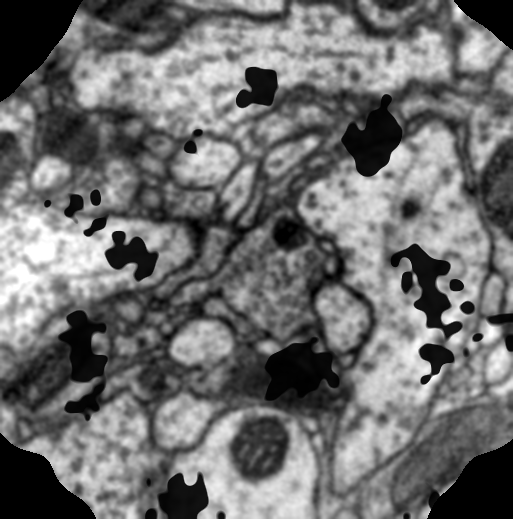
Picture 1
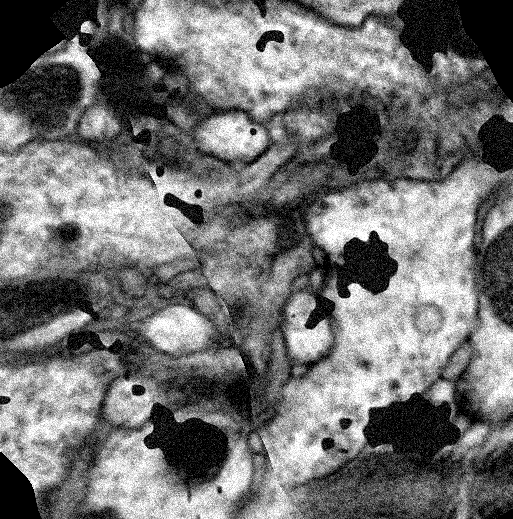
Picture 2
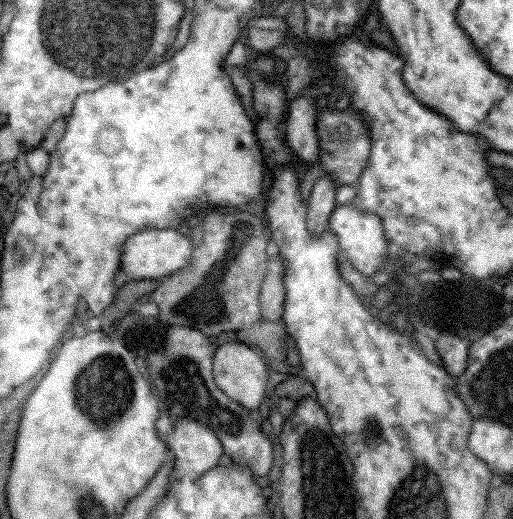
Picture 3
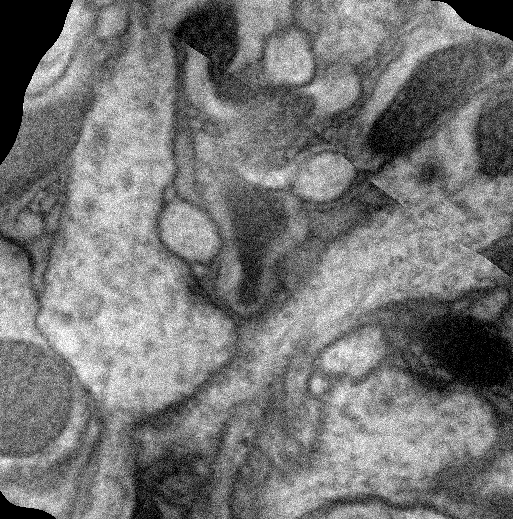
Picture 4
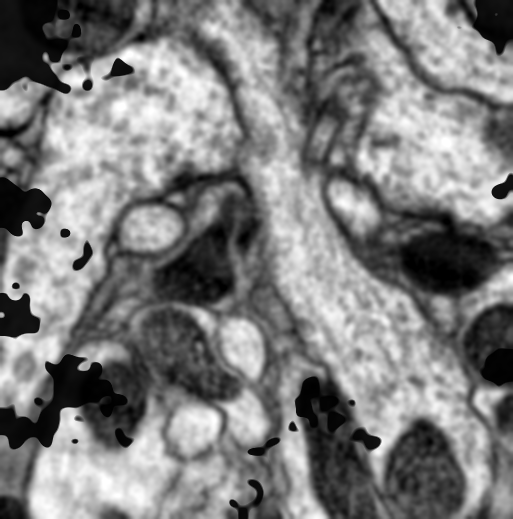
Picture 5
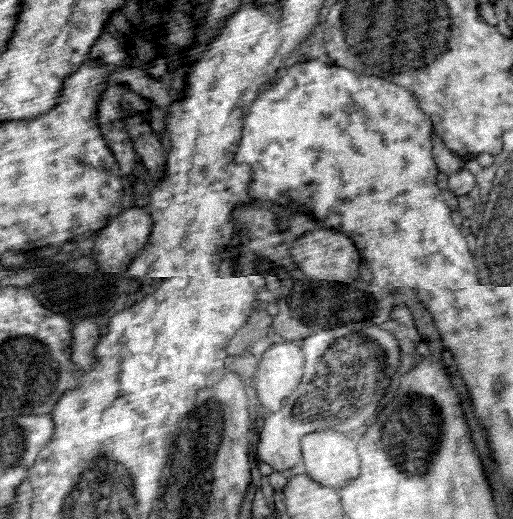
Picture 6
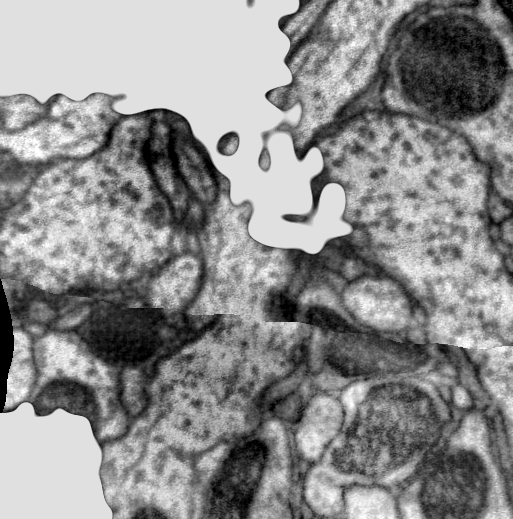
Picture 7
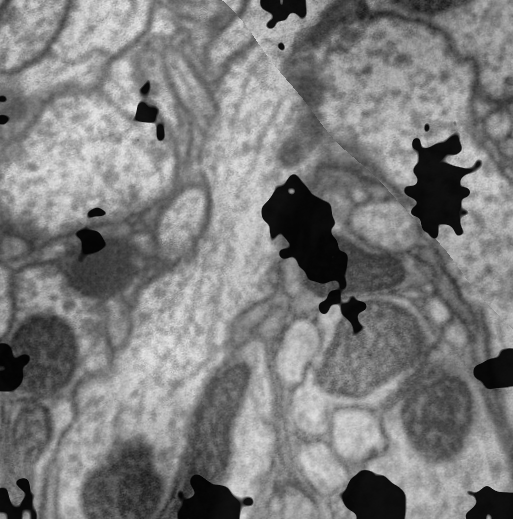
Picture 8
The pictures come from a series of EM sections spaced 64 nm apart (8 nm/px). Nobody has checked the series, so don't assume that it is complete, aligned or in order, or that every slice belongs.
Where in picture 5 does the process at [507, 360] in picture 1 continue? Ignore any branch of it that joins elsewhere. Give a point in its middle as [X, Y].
[10, 157]

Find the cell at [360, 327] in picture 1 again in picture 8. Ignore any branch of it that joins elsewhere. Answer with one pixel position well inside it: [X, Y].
[391, 225]

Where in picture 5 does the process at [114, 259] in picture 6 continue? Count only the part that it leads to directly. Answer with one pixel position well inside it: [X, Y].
[361, 215]

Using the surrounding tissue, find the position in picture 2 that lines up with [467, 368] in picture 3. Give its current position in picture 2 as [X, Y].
[78, 123]

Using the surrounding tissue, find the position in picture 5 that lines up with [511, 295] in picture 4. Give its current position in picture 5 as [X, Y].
[460, 330]

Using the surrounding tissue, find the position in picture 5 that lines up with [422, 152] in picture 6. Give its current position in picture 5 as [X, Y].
[55, 127]

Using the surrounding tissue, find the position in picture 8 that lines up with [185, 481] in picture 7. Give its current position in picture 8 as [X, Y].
[168, 409]

